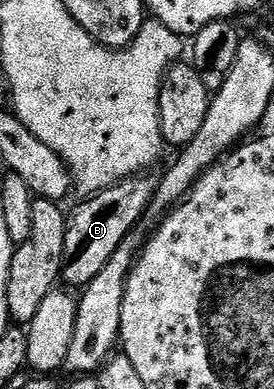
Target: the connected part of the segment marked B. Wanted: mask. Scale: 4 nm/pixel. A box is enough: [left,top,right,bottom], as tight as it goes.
[62,174,159,290]

